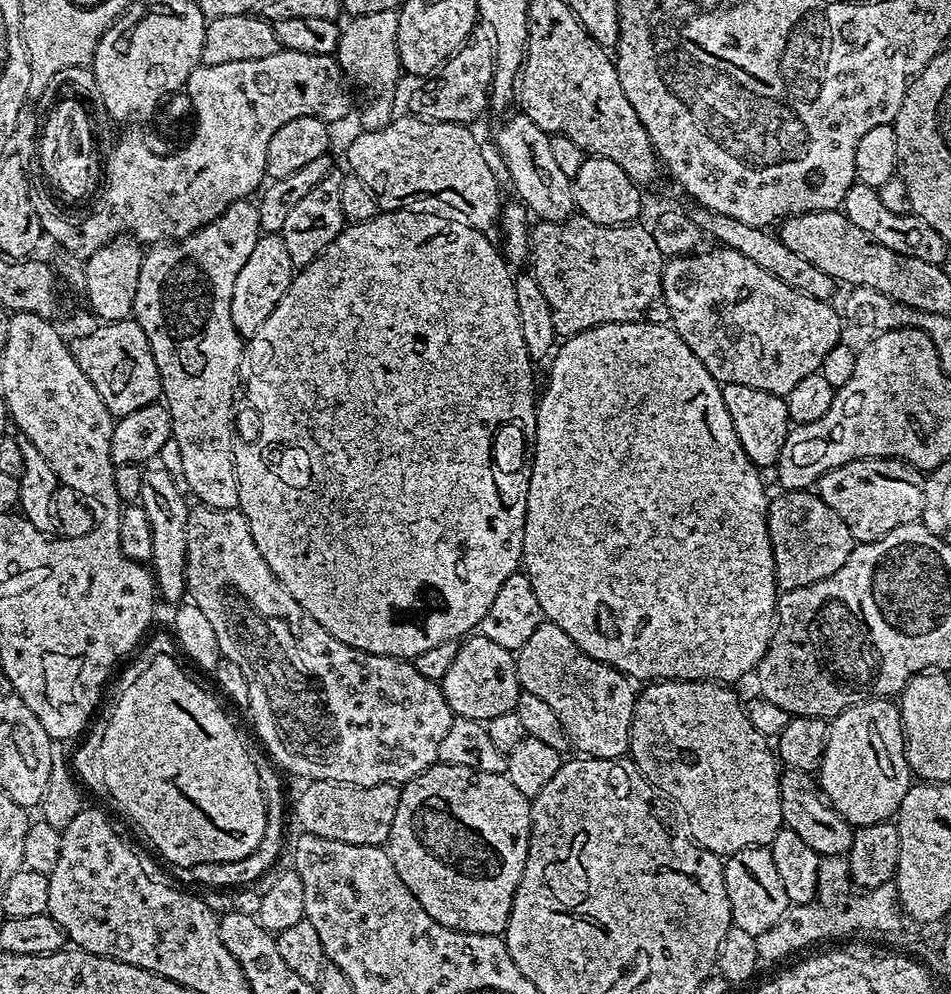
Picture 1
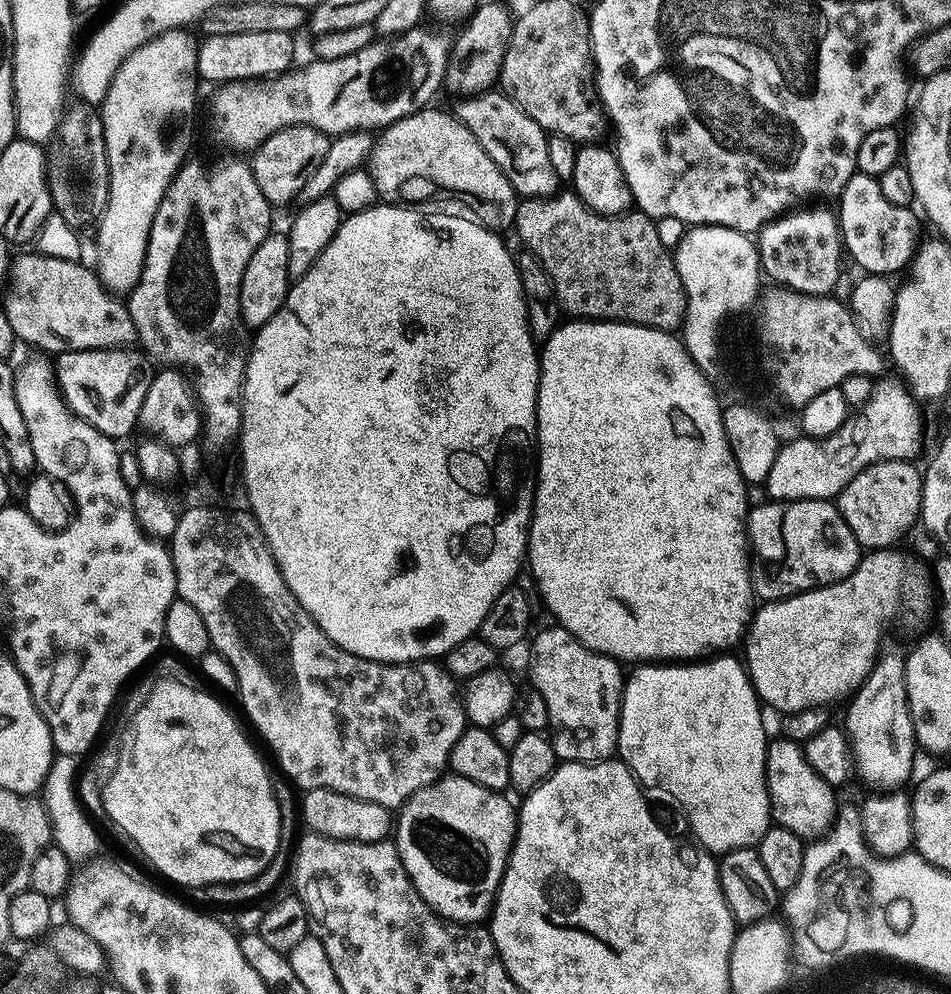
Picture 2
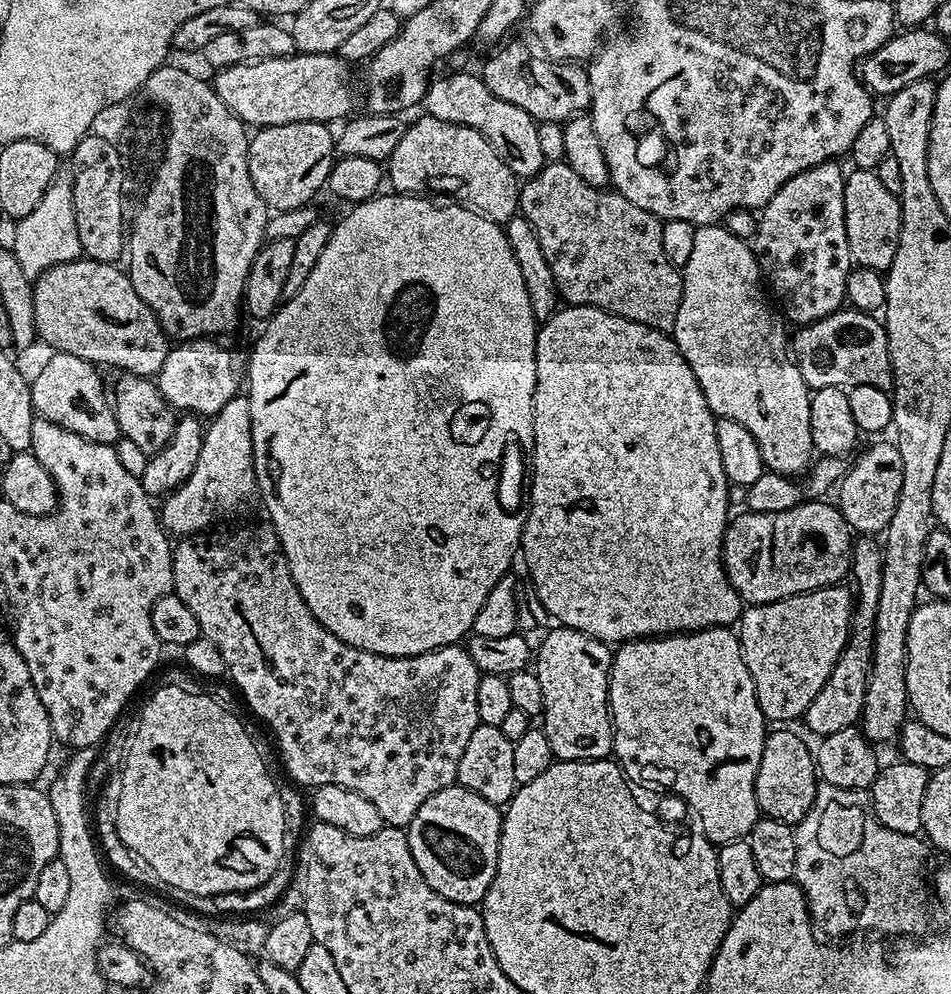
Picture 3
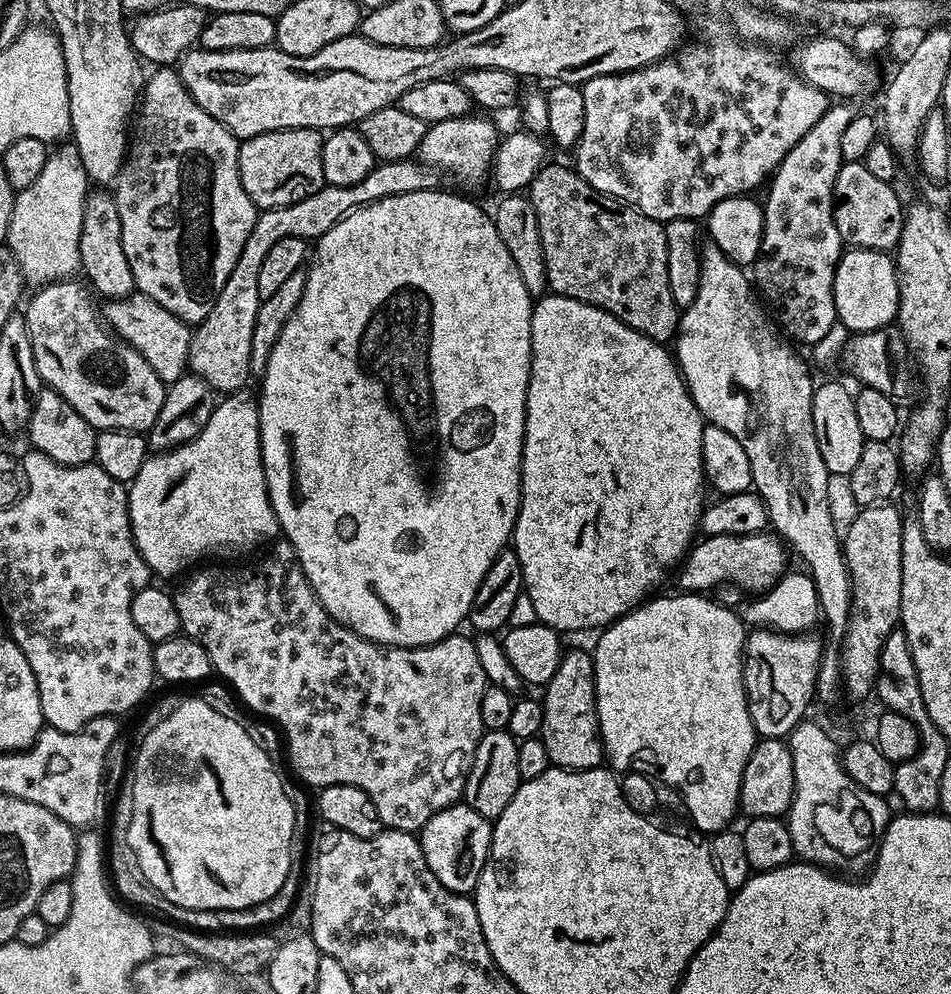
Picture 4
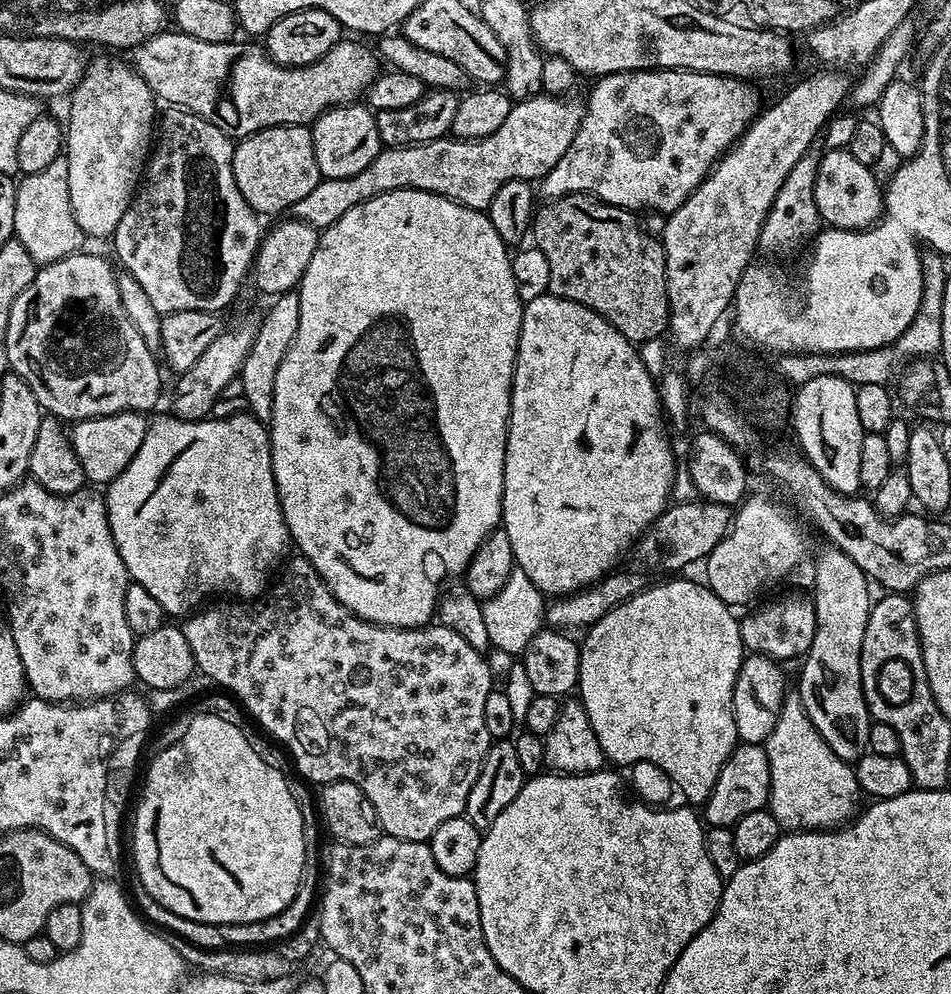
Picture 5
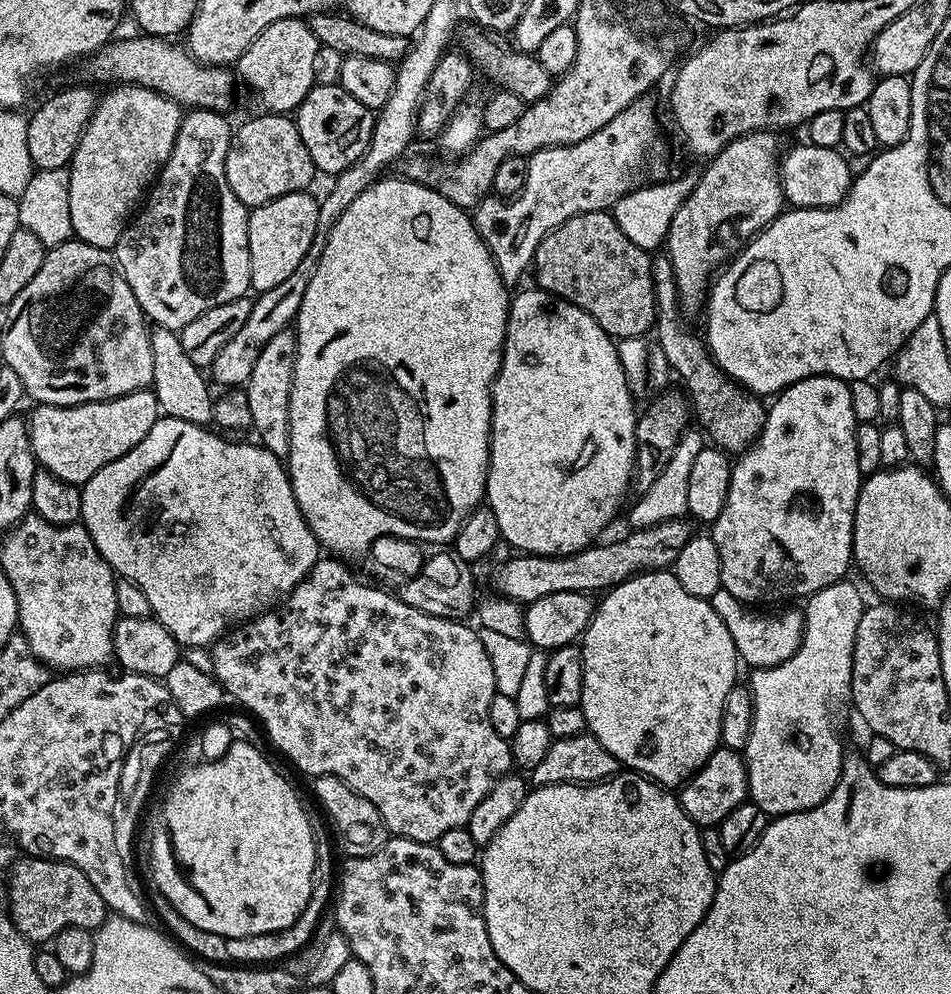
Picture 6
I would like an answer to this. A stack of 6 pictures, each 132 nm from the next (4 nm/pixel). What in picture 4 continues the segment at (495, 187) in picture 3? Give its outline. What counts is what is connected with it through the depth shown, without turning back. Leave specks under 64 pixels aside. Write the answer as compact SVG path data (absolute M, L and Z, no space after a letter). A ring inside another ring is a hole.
M480 114L455 116L437 124L429 124L426 138L422 138L420 143L420 163L435 168L437 173L445 177L453 176L464 184L476 184L479 180L489 179L492 161L496 159L498 135L496 136L496 128L490 121L476 115Z

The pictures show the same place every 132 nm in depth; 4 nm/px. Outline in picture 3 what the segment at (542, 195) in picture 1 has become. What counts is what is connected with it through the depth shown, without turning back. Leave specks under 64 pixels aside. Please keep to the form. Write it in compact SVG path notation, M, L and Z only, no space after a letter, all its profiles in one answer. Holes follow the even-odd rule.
M452 72L449 76L437 75L424 92L422 108L425 113L442 122L454 122L478 130L494 146L494 154L510 166L517 178L538 175L546 163L538 143L537 120L526 110L518 110L510 102L502 102L485 86L483 79L472 72Z

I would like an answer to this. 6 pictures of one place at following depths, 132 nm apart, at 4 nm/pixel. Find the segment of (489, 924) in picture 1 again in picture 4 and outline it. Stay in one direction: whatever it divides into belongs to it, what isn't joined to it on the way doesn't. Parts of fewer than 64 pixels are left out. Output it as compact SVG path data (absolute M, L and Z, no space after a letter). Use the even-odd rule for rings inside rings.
M457 802L436 812L434 818L430 818L430 822L426 822L426 826L420 829L418 839L426 858L426 866L434 870L434 878L438 878L446 890L461 894L475 893L478 878L488 861L493 825L493 821L478 814L478 810L469 804Z

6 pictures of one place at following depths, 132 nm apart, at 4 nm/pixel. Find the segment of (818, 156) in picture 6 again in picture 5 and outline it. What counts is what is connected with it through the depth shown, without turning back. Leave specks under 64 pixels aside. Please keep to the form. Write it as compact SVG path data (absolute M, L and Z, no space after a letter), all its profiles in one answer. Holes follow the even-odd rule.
M833 148L819 157L814 178L814 202L821 221L829 228L843 232L864 232L880 221L884 214L882 184L876 181L875 171L862 166L854 154Z

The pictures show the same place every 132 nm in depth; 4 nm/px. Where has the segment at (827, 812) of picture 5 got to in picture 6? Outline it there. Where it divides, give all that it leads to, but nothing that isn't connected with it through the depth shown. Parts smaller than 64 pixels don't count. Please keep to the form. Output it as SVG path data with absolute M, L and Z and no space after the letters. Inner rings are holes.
M842 579L807 597L805 604L808 605L802 608L804 636L797 652L780 665L755 669L751 673L753 676L746 681L746 687L752 694L750 738L742 753L748 766L748 795L751 803L758 805L770 818L818 806L840 781L846 749L840 741L836 711L846 704L852 690L854 638L866 607L866 600L860 597L859 590L850 581Z

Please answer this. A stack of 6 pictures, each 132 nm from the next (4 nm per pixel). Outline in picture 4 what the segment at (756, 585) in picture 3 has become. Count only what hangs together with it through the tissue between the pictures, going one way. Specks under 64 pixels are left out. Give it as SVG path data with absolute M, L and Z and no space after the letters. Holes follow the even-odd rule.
M768 530L745 536L704 536L699 542L693 543L679 565L675 573L676 584L680 587L677 589L684 594L708 594L711 593L711 588L716 590L721 586L735 586L745 593L763 594L785 574L787 555L789 553L784 541Z

